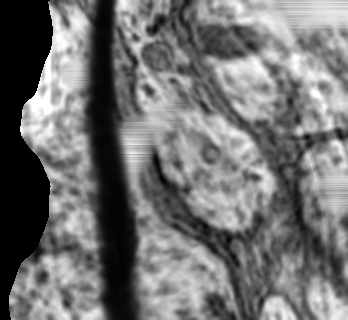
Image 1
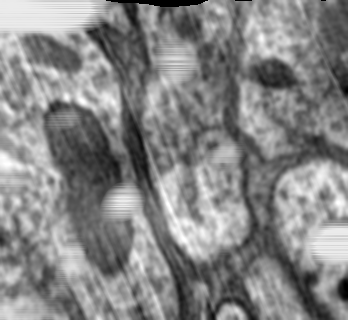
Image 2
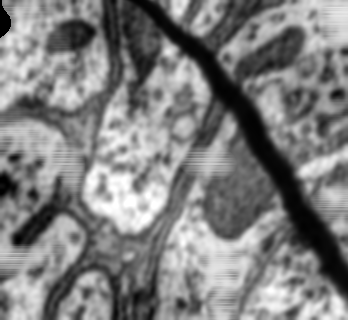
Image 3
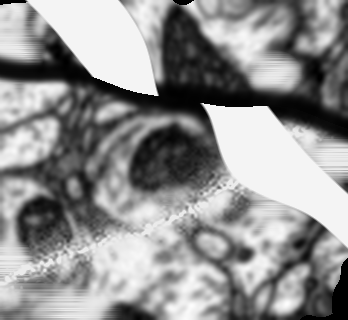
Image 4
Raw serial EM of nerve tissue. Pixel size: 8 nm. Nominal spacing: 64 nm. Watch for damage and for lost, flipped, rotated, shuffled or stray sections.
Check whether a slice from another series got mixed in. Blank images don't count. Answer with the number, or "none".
4

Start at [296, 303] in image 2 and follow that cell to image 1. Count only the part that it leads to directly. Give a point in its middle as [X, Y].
[340, 319]

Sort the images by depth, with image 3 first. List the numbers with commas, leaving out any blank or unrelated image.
3, 2, 1

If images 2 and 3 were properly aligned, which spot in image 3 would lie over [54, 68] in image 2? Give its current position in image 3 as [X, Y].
[260, 73]

